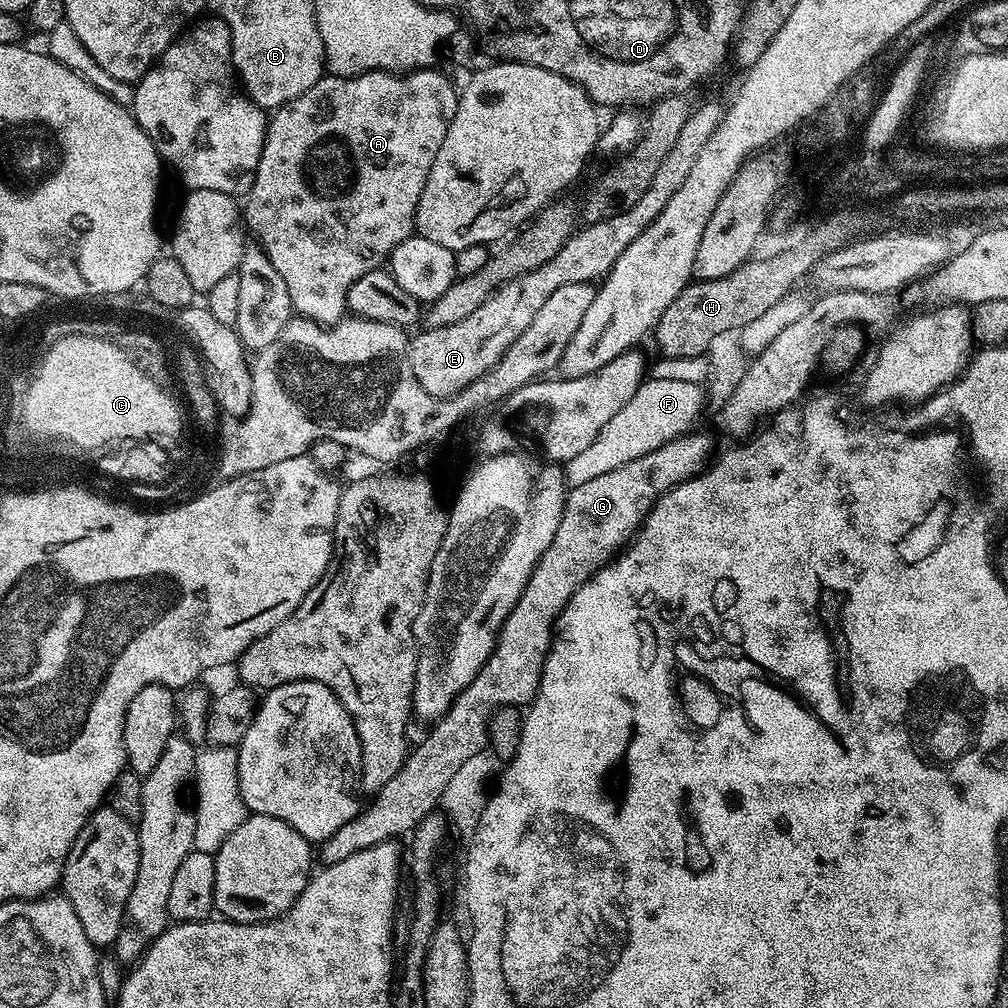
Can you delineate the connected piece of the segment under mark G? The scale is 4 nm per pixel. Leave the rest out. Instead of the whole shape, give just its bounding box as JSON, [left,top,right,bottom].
[318,431,712,864]

